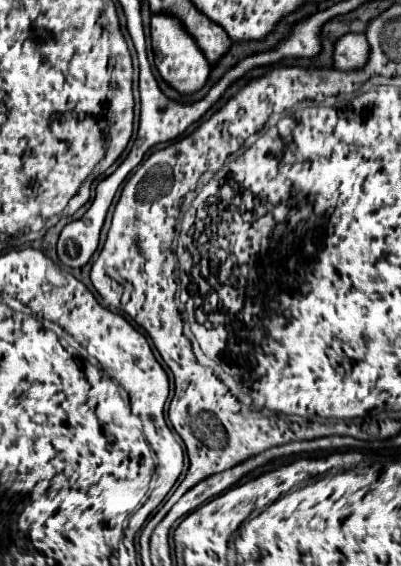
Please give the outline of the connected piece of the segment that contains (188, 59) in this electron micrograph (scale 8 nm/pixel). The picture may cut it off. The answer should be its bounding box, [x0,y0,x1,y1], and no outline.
[151,17,211,95]

